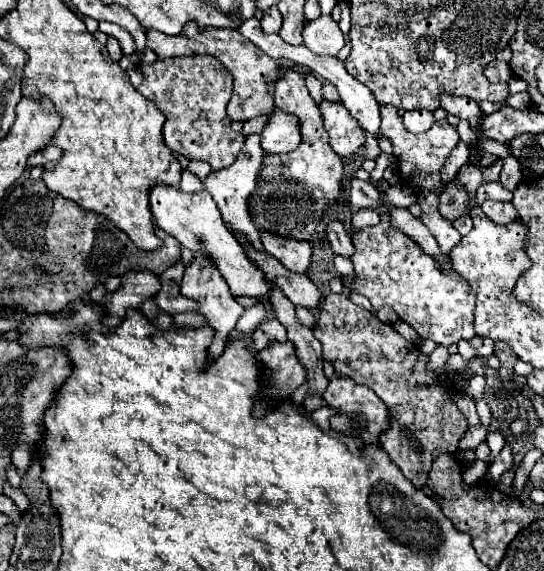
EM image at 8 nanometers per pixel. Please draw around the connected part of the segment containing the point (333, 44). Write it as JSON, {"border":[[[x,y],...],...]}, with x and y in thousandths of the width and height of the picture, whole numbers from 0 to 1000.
{"border":[[[588,28],[559,42],[559,81],[581,95],[618,98],[632,81],[632,63],[610,28]]]}

